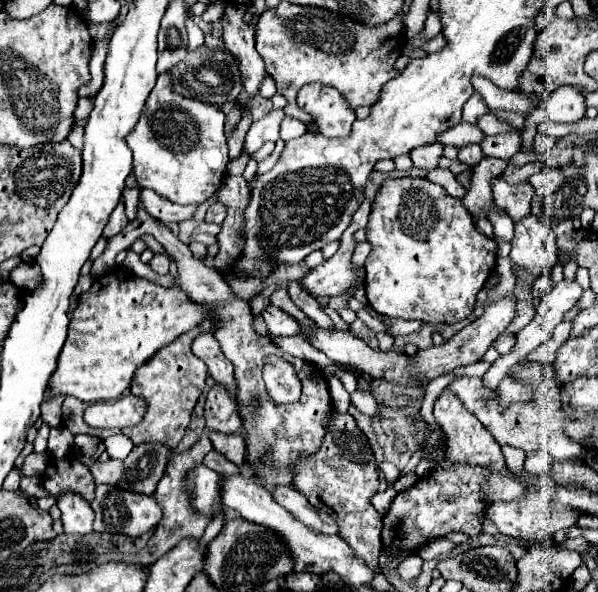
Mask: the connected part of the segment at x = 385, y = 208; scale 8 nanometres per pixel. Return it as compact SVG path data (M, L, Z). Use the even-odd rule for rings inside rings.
M401 178L387 180L379 190L367 224L367 240L373 250L365 260L367 280L367 300L375 312L389 318L421 320L425 324L457 324L473 314L475 298L483 288L483 282L495 272L497 244L477 232L471 214L465 210L459 198L447 196L447 192L433 182L423 178ZM385 234L405 234L395 236L385 246ZM385 290L395 296L395 300L385 300Z

